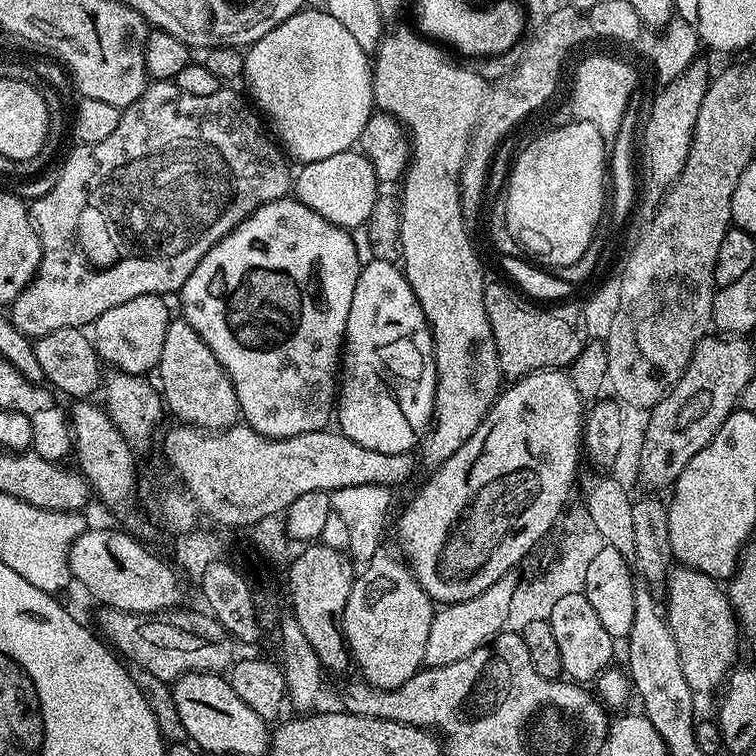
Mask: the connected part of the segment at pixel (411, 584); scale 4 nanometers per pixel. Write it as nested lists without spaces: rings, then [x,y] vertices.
[[[381,546],[377,550],[377,553],[369,560],[368,564],[363,565],[359,569],[358,575],[353,579],[350,598],[346,602],[346,610],[344,611],[344,639],[348,642],[351,659],[354,661],[354,664],[360,667],[361,673],[359,672],[359,675],[362,677],[364,683],[371,684],[373,689],[382,692],[391,692],[394,688],[402,688],[406,682],[410,682],[410,678],[414,678],[416,672],[421,671],[426,652],[426,638],[430,635],[430,622],[434,615],[433,600],[428,597],[426,590],[422,590],[422,586],[416,581],[416,575],[408,567],[403,555],[395,547],[392,548]]]

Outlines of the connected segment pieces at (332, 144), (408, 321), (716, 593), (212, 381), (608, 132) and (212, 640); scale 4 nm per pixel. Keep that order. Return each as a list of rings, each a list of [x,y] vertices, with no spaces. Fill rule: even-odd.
[[[327,10],[296,12],[290,18],[286,18],[286,22],[270,30],[270,34],[248,45],[244,52],[242,80],[243,83],[248,83],[247,95],[266,117],[283,151],[293,161],[300,160],[301,165],[313,164],[322,158],[330,158],[330,154],[342,154],[349,151],[359,141],[362,126],[366,126],[366,122],[372,117],[374,111],[372,66],[369,53],[358,46],[357,39]]]
[[[374,259],[369,264],[361,267],[358,286],[354,286],[354,302],[350,302],[350,318],[346,318],[344,343],[345,345],[342,349],[342,375],[338,380],[339,431],[343,432],[346,438],[358,442],[358,446],[369,448],[370,450],[378,450],[382,454],[412,452],[423,441],[432,422],[432,407],[436,401],[436,355],[432,345],[432,332],[428,329],[428,320],[424,316],[422,306],[410,286],[410,282],[404,277],[404,269],[399,263],[391,260]]]
[[[683,566],[673,567],[668,577],[666,591],[668,591],[666,619],[674,634],[674,642],[678,642],[678,658],[682,662],[682,675],[685,676],[693,693],[712,692],[716,687],[717,691],[727,681],[729,672],[737,663],[736,655],[739,652],[741,655],[742,652],[742,629],[732,603],[728,601],[727,591],[722,587],[721,581]]]
[[[182,318],[173,319],[166,330],[166,342],[162,342],[162,358],[158,365],[159,372],[159,391],[167,411],[171,415],[173,412],[177,421],[205,430],[223,430],[237,423],[241,410],[231,378],[218,362],[218,358],[214,358],[214,350],[210,350],[210,346],[206,346],[206,342],[202,342],[200,335]]]
[[[588,56],[572,76],[571,115],[577,120],[590,122],[590,126],[595,126],[598,134],[602,134],[602,142],[611,146],[618,137],[630,96],[637,88],[636,72],[626,61],[616,56]]]
[[[101,607],[96,620],[103,639],[125,661],[154,674],[154,678],[174,682],[187,672],[223,673],[231,669],[237,655],[237,641],[221,626],[216,617],[207,611],[184,612],[123,612],[117,608]],[[233,655],[233,656],[232,656]],[[224,668],[224,669],[223,669]]]

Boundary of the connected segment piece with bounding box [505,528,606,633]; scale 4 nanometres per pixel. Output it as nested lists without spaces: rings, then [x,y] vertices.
[[[593,528],[578,530],[566,535],[560,546],[561,555],[555,560],[554,565],[532,582],[517,585],[510,600],[505,629],[510,632],[523,633],[531,622],[548,620],[555,603],[564,595],[583,592],[587,567],[590,566],[591,559],[604,547],[606,547],[605,540]]]

